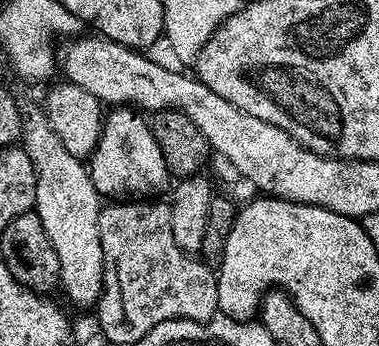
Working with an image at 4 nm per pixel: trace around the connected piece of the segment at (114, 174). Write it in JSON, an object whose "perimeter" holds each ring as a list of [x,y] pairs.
{"perimeter":[[[114,108],[105,115],[102,134],[88,159],[88,169],[92,184],[99,195],[110,197],[107,199],[136,200],[141,196],[157,195],[154,194],[157,190],[171,185],[172,175],[164,164],[160,144],[156,144],[152,136],[149,121],[141,116],[134,108]]]}

